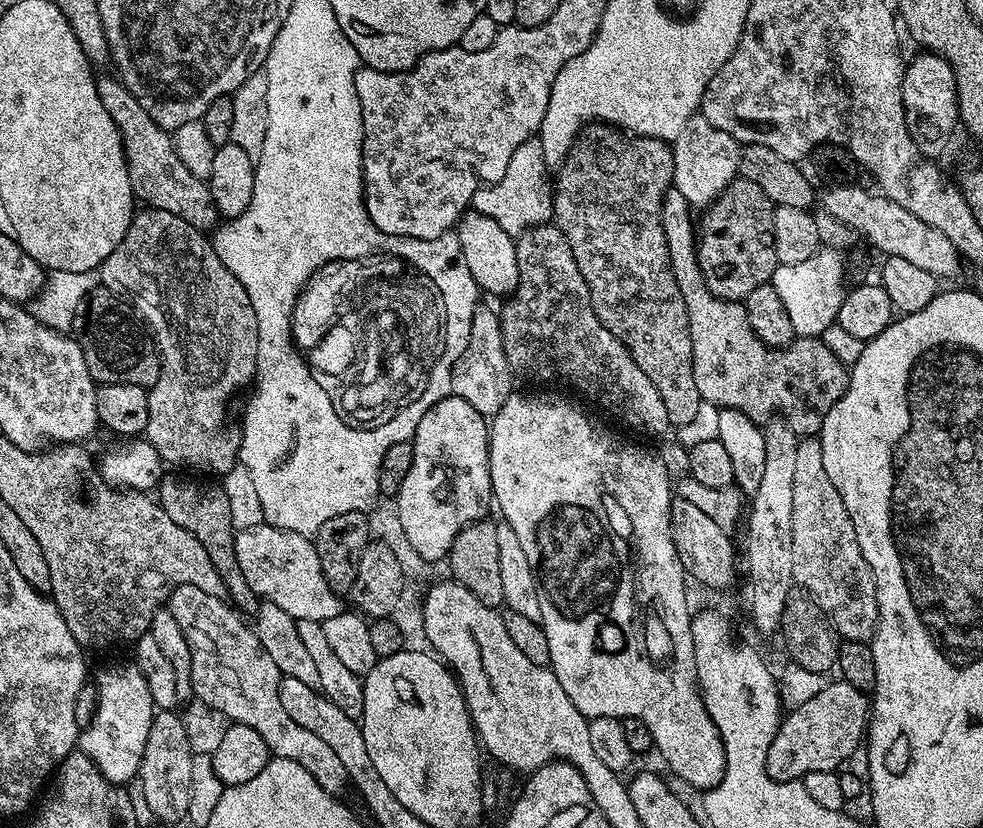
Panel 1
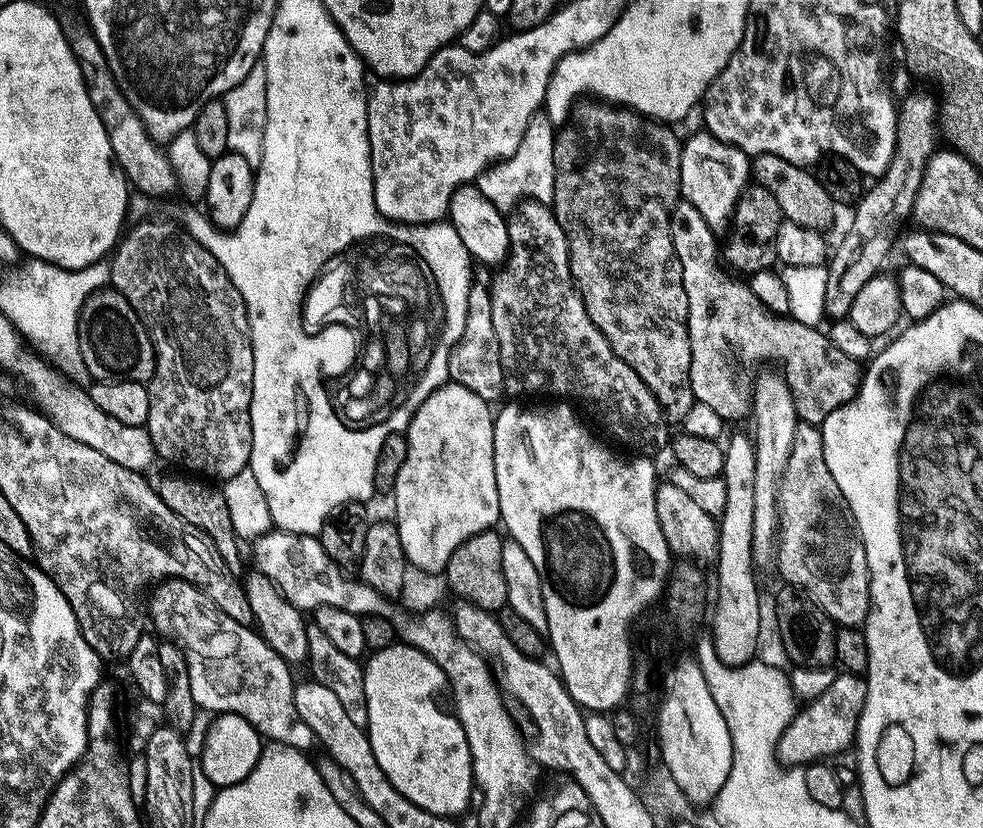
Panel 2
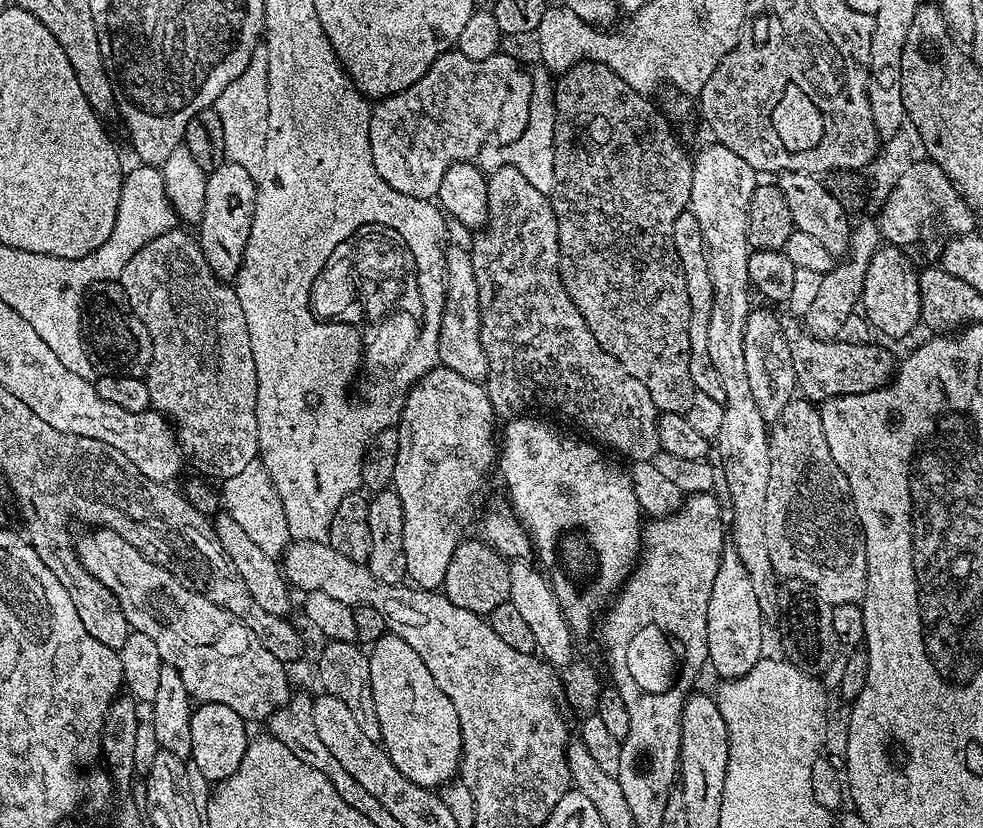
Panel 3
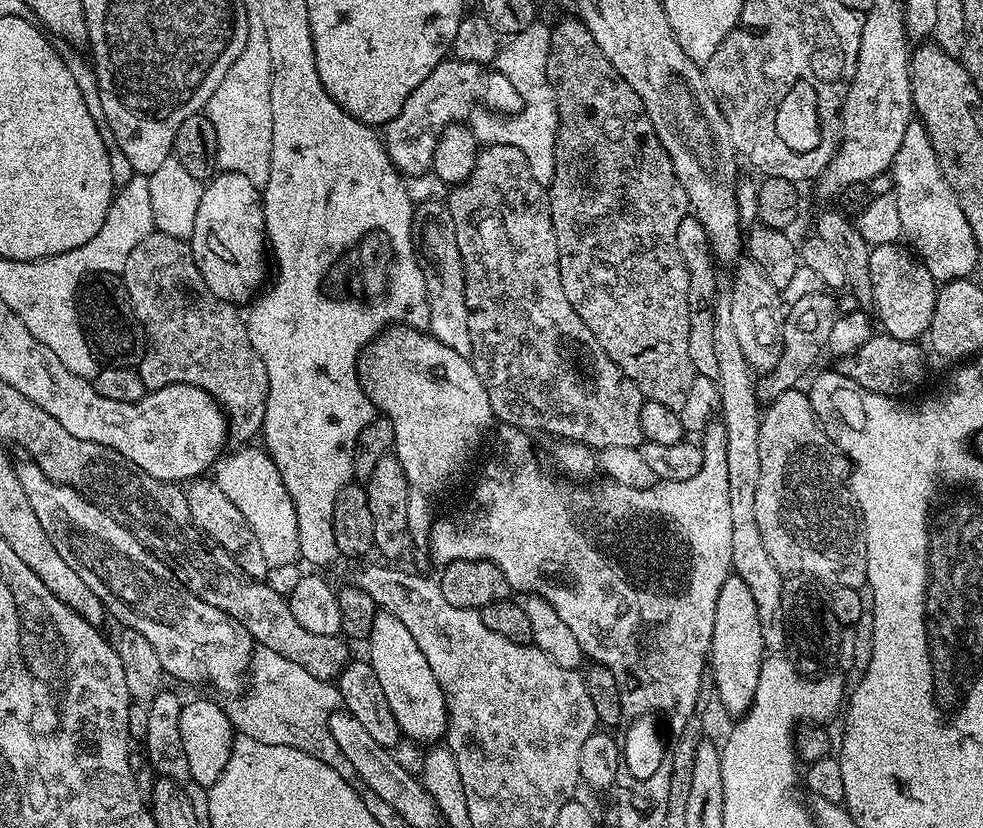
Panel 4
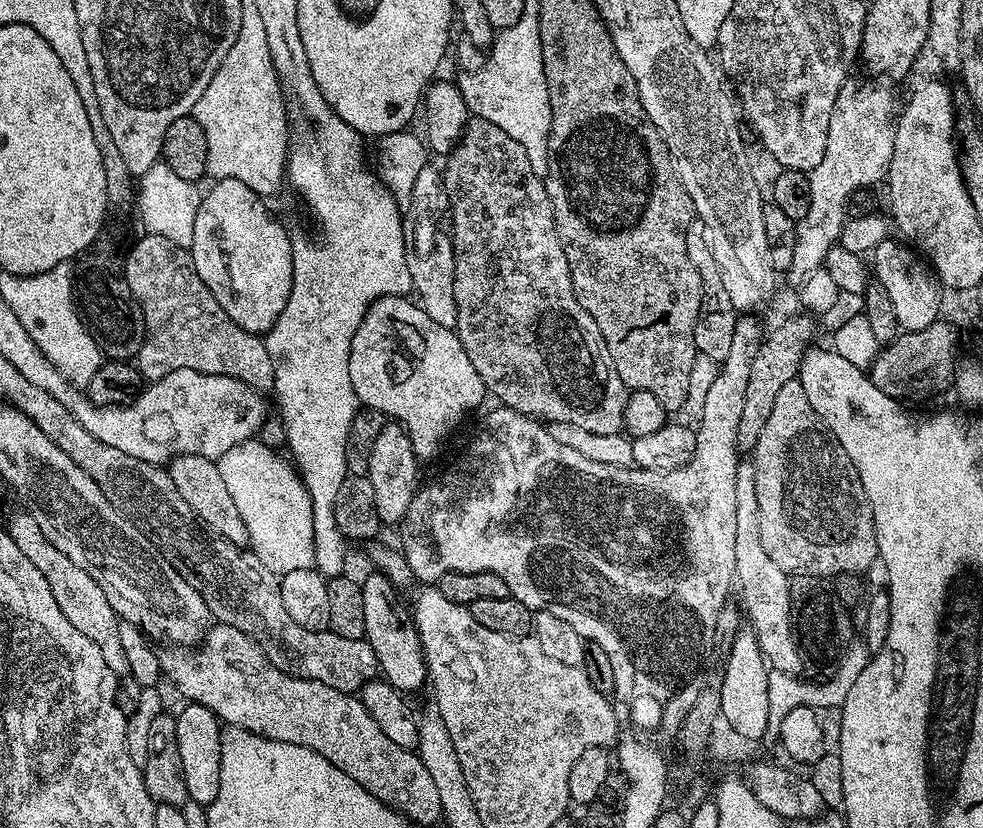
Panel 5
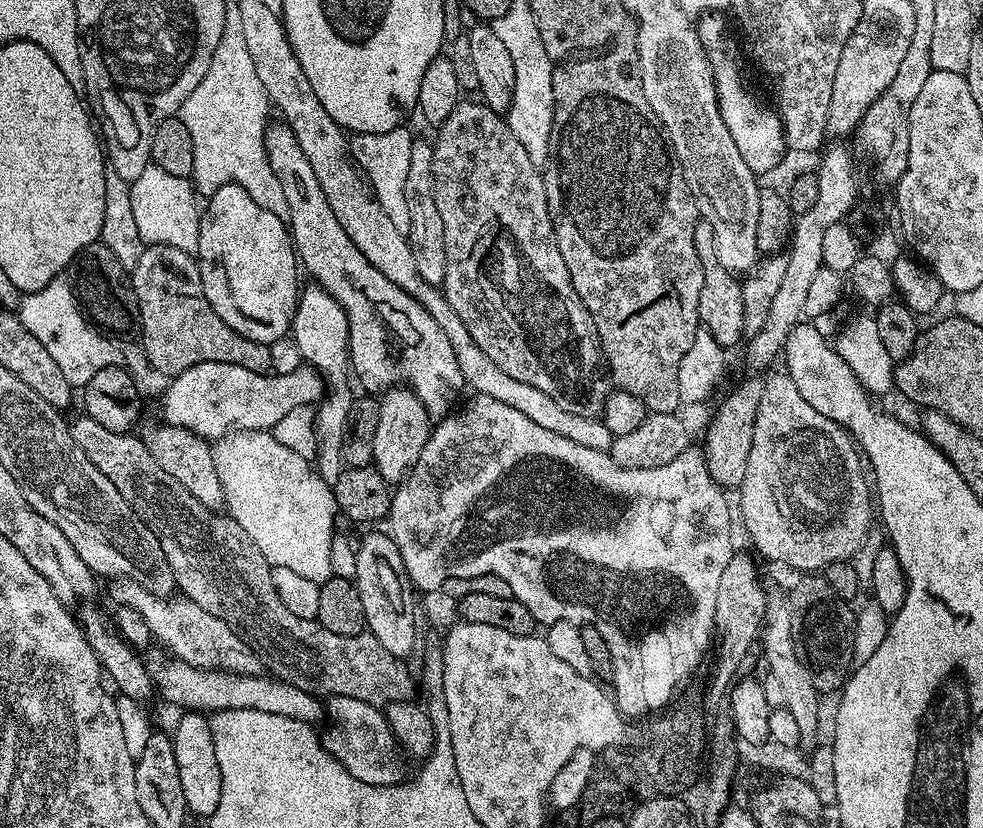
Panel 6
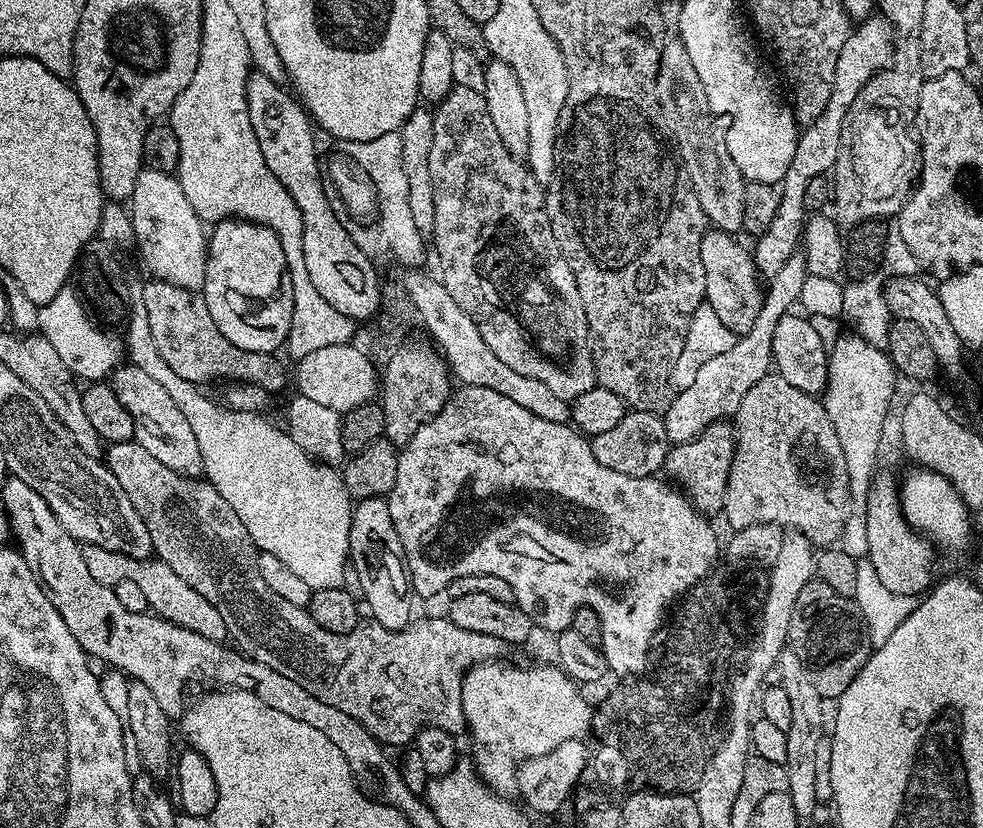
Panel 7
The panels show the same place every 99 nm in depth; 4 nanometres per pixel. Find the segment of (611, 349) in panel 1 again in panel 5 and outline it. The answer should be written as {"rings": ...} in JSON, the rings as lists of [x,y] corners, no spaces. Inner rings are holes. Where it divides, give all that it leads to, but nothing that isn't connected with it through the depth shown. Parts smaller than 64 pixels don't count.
{"rings":[[[476,114],[469,119],[452,152],[446,156],[448,165],[443,165],[444,185],[448,195],[448,210],[452,222],[452,245],[454,246],[454,302],[458,306],[458,322],[454,329],[462,342],[462,350],[474,362],[474,370],[484,380],[487,391],[497,396],[499,403],[506,408],[513,408],[524,416],[531,416],[541,422],[553,424],[566,422],[570,426],[580,426],[582,430],[590,430],[593,434],[621,434],[624,426],[624,415],[628,405],[630,389],[624,385],[622,378],[612,365],[610,350],[606,350],[606,342],[602,338],[602,330],[598,330],[598,322],[590,318],[586,310],[574,298],[574,286],[570,282],[570,266],[566,262],[566,254],[562,250],[562,242],[556,233],[554,214],[550,206],[550,198],[546,194],[546,186],[534,169],[530,166],[530,158],[526,158],[526,150],[506,134],[506,130],[498,130],[491,118],[484,114]]]}

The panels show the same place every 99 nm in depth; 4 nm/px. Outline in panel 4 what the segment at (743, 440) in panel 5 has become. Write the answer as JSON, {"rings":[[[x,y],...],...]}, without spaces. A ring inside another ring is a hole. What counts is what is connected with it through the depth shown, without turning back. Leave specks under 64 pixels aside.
{"rings":[[[825,290],[806,294],[798,298],[787,309],[784,317],[784,333],[780,339],[780,361],[774,366],[774,370],[763,373],[756,384],[756,398],[761,402],[771,402],[778,398],[786,390],[797,387],[800,379],[816,364],[816,359],[826,352],[830,342],[830,330],[838,315],[836,300],[831,291]]]}

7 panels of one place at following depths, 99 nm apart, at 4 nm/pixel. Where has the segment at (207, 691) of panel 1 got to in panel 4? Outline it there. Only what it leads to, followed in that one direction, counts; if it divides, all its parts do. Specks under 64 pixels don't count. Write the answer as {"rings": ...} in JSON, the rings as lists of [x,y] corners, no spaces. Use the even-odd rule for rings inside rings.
{"rings":[[[34,462],[28,464],[17,463],[15,465],[18,474],[18,482],[22,482],[22,490],[26,490],[26,498],[30,501],[30,507],[34,510],[34,514],[38,514],[38,522],[42,522],[42,530],[46,530],[46,535],[50,537],[50,542],[54,542],[54,550],[58,550],[58,554],[62,554],[62,558],[66,558],[67,564],[82,577],[82,582],[86,582],[86,586],[90,586],[90,590],[94,590],[94,594],[98,594],[98,598],[103,602],[107,615],[112,616],[116,620],[121,620],[124,628],[133,628],[138,630],[138,634],[142,634],[142,638],[146,638],[146,642],[150,642],[150,646],[154,646],[155,652],[158,654],[158,662],[162,662],[162,670],[172,679],[185,680],[188,684],[213,684],[220,692],[232,692],[228,694],[236,694],[241,691],[240,687],[245,687],[246,673],[252,666],[252,654],[254,651],[254,641],[250,633],[247,632],[241,624],[237,624],[222,610],[218,610],[214,606],[210,606],[210,602],[198,599],[178,577],[174,575],[171,568],[167,568],[153,552],[149,552],[142,542],[138,542],[136,535],[130,530],[126,530],[126,526],[122,526],[117,522],[114,516],[104,509],[99,508],[97,504],[92,503],[88,497],[82,495],[78,490],[74,490],[65,484],[54,482],[46,473]]]}

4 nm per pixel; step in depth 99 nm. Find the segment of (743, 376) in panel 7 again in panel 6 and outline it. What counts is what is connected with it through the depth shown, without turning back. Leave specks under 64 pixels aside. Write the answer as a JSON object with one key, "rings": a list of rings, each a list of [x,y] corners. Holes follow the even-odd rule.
{"rings":[[[832,148],[824,156],[820,168],[816,172],[818,178],[818,202],[814,202],[813,208],[806,210],[806,214],[795,217],[792,230],[792,239],[786,255],[786,274],[782,277],[782,283],[774,303],[770,306],[770,314],[762,325],[762,330],[757,336],[751,337],[748,343],[748,360],[756,368],[771,369],[772,363],[777,363],[778,357],[784,351],[784,343],[795,324],[801,323],[806,306],[806,294],[814,274],[824,267],[822,258],[822,241],[826,230],[830,226],[841,223],[847,217],[849,210],[858,202],[856,196],[856,164],[852,156],[844,148]]]}

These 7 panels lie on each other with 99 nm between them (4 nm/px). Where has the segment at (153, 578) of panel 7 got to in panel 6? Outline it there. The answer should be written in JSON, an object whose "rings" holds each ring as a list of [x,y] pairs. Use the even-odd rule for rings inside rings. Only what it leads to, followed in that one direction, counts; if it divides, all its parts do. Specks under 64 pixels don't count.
{"rings":[[[133,580],[121,583],[117,590],[117,601],[129,604],[138,610],[142,618],[146,618],[146,626],[152,631],[152,640],[167,655],[199,668],[219,668],[222,672],[236,672],[239,676],[255,676],[261,671],[262,665],[256,652],[222,618],[214,618],[210,610],[202,610],[198,602],[186,598],[183,594],[171,598],[156,596]],[[176,596],[176,597],[175,597]],[[173,599],[173,600],[172,600]]]}

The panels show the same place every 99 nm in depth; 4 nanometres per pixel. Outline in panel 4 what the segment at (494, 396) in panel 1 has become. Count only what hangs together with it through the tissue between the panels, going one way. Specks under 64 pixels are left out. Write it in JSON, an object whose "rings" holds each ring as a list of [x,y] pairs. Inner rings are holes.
{"rings":[[[424,200],[415,205],[412,213],[412,240],[416,243],[416,255],[424,269],[426,294],[430,302],[430,322],[427,331],[435,340],[442,342],[442,346],[450,346],[450,350],[471,357],[472,343],[462,254],[458,254],[454,218],[450,218],[447,203]]]}

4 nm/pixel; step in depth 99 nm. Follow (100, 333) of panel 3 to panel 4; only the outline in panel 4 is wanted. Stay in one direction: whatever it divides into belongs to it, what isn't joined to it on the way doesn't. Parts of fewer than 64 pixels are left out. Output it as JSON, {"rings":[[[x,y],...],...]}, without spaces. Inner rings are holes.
{"rings":[[[89,275],[79,288],[78,305],[80,322],[97,360],[110,368],[139,369],[146,343],[144,327],[134,314],[134,306],[130,302],[130,294],[124,285],[123,275]]]}

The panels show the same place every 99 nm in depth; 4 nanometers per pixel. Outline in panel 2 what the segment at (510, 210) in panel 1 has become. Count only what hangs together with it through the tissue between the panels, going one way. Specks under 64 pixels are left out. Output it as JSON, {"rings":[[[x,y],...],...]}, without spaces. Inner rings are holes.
{"rings":[[[547,115],[533,116],[530,126],[526,126],[526,134],[522,134],[522,142],[518,142],[518,150],[490,168],[492,190],[490,197],[494,206],[508,210],[523,198],[536,200],[540,204],[551,205],[554,198],[554,142],[557,129],[548,121]]]}

